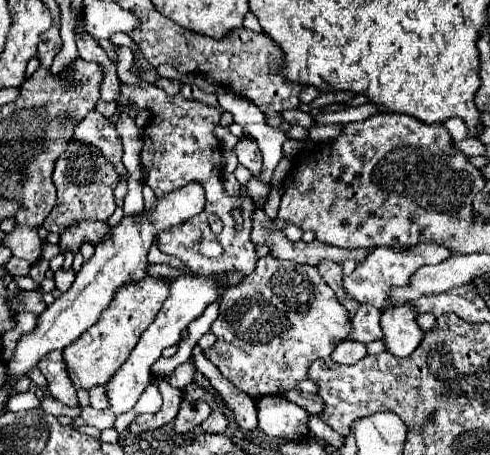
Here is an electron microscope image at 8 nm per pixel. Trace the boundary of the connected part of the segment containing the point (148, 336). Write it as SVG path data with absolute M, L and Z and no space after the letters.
M228 271L228 273L218 273L218 275L208 275L208 277L198 277L198 275L182 275L178 277L176 281L172 281L170 285L170 295L168 299L164 301L160 313L156 315L156 319L152 321L152 325L142 333L138 345L134 347L134 351L130 353L128 361L116 371L116 375L108 381L106 385L106 393L108 393L108 399L110 399L110 407L104 409L104 411L96 411L92 407L86 407L82 409L80 417L84 419L86 425L92 425L96 429L108 429L108 427L114 427L114 421L120 413L126 413L130 411L140 393L148 387L150 383L150 367L152 363L158 361L158 357L162 355L162 351L166 347L172 347L180 341L180 333L184 327L190 325L192 319L196 319L210 303L222 299L222 291L228 289L228 287L236 287L240 281L244 281L244 273L236 273L236 271Z

